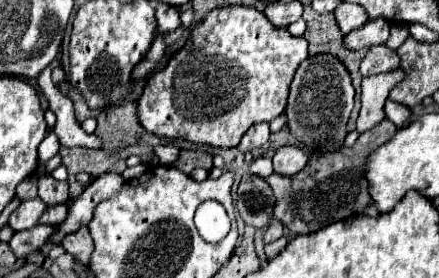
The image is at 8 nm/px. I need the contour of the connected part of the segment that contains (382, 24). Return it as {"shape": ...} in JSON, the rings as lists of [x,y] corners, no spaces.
{"shape":[[[374,19],[362,25],[360,29],[354,29],[344,37],[344,43],[348,49],[362,49],[372,45],[384,45],[390,35],[390,23],[384,19]]]}

